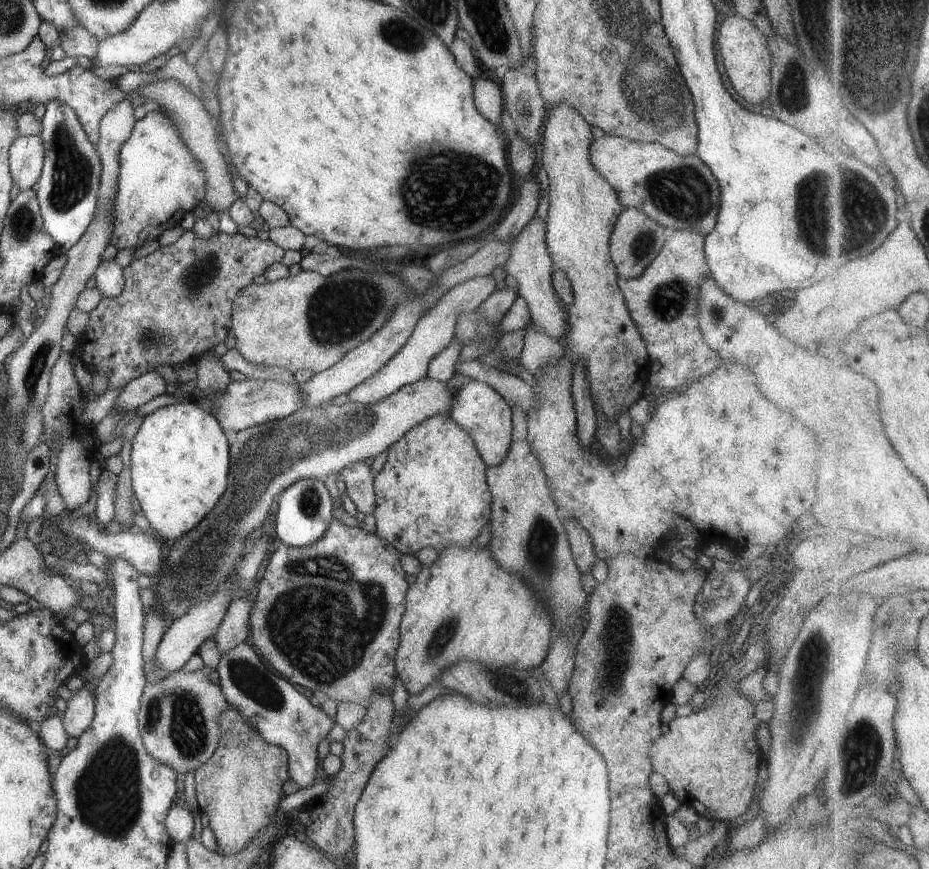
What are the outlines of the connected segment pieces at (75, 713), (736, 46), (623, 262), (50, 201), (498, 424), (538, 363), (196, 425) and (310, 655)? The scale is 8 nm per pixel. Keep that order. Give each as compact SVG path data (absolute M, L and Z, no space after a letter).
M87 681L72 695L63 695L60 706L63 708L63 730L67 736L77 738L93 720L94 690L87 688Z
M731 12L719 26L717 44L727 80L737 96L749 104L761 104L763 100L768 99L770 92L769 52L767 52L765 37L759 33L759 30L749 20Z
M625 207L615 222L613 231L609 238L609 256L615 266L616 278L633 280L641 276L641 272L657 257L659 250L665 243L665 236L659 224L655 224L641 210Z
M49 100L40 122L39 134L43 140L45 156L34 191L41 216L41 228L45 236L49 236L56 245L56 249L60 253L66 253L81 238L96 212L100 159L67 104Z
M460 380L456 383L453 402L446 414L469 434L470 440L473 440L475 449L486 467L501 464L509 449L512 418L510 406L499 395L499 392L475 380Z
M529 324L524 330L523 349L519 354L519 362L521 362L521 367L531 375L541 374L541 368L547 362L551 362L551 360L555 362L555 358L566 354L562 343L549 338L535 326Z
M182 400L178 404L170 404L157 408L143 417L139 428L133 440L131 440L131 450L129 454L129 473L131 478L131 485L133 488L133 493L137 497L137 502L141 507L142 515L147 519L151 530L155 530L157 534L160 534L162 541L169 542L175 541L181 534L188 532L197 525L197 522L200 522L203 519L203 516L209 514L209 510L215 506L217 500L221 498L221 494L225 491L227 487L227 474L229 472L229 445L230 445L230 436L225 434L222 429L219 427L217 420L212 416L210 411L199 407L194 400Z
M334 518L321 540L315 540L311 546L293 548L274 543L271 558L258 579L255 604L249 614L248 630L253 648L257 648L275 674L291 685L307 688L336 703L348 701L367 707L375 688L381 694L392 692L399 622L405 610L408 586L399 554L387 540L366 532L361 525L350 528Z

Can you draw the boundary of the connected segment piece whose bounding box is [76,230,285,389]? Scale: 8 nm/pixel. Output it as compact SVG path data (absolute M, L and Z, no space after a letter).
M190 230L184 231L173 244L168 244L167 246L159 245L159 248L153 250L151 254L147 254L147 256L143 256L143 258L137 258L131 261L128 266L122 268L125 284L121 290L121 294L111 300L102 299L99 304L97 304L97 307L89 312L89 323L82 337L77 340L76 344L78 349L81 348L79 360L89 372L107 370L111 380L111 382L109 382L109 389L125 387L133 378L137 378L137 376L140 376L143 372L152 370L154 367L162 364L173 368L174 365L180 365L183 362L195 362L201 355L201 352L205 352L205 350L209 350L209 348L217 346L221 344L221 342L225 342L230 327L231 302L233 301L233 296L236 296L237 292L241 291L241 288L252 284L252 280L255 276L263 275L263 272L265 272L271 264L279 263L284 253L285 250L273 244L271 240L245 238L245 236L241 236L241 234L238 233L229 235L216 232L208 240L201 240L201 238L197 238Z

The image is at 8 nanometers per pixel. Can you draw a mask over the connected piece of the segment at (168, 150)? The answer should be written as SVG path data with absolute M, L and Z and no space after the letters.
M150 109L141 120L133 124L129 138L119 146L117 152L117 182L115 182L113 204L109 212L111 216L109 244L117 251L139 248L145 242L157 240L164 230L177 226L184 214L192 212L201 205L203 190L205 190L204 177L201 164L193 160L193 156L181 142L177 128L171 124L171 120L159 110Z

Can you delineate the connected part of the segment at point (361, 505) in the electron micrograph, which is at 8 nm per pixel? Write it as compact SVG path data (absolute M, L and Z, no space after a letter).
M358 461L343 468L339 474L345 483L344 495L353 502L358 517L373 514L376 505L372 488L374 476L370 466Z

